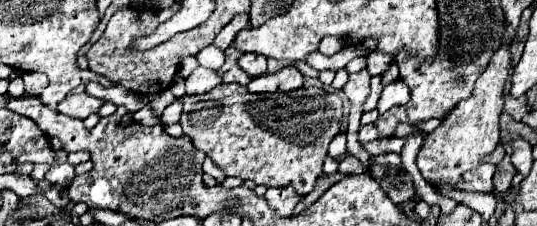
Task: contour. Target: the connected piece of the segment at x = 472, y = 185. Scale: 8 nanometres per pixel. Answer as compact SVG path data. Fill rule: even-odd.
M480 164L476 170L464 172L460 190L462 192L486 192L486 194L496 196L496 190L492 184L494 172L496 172L496 166L488 166L488 164Z

